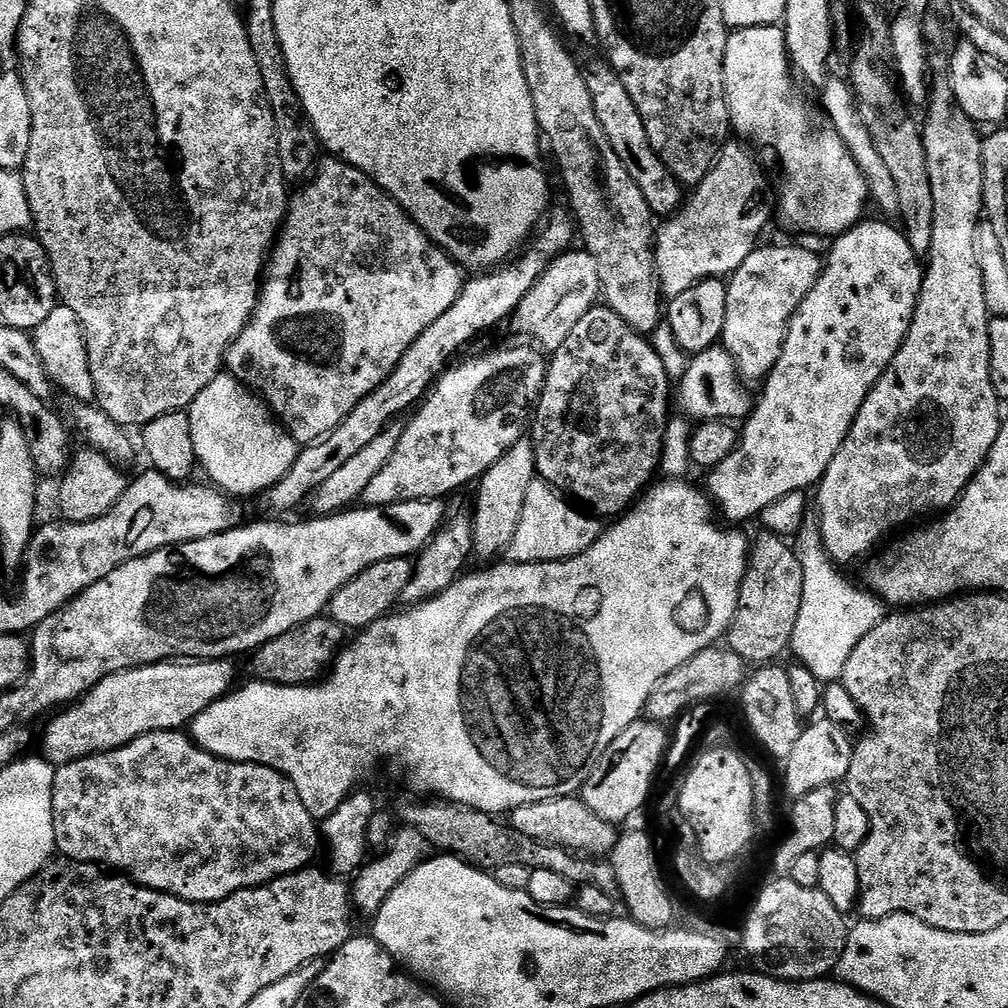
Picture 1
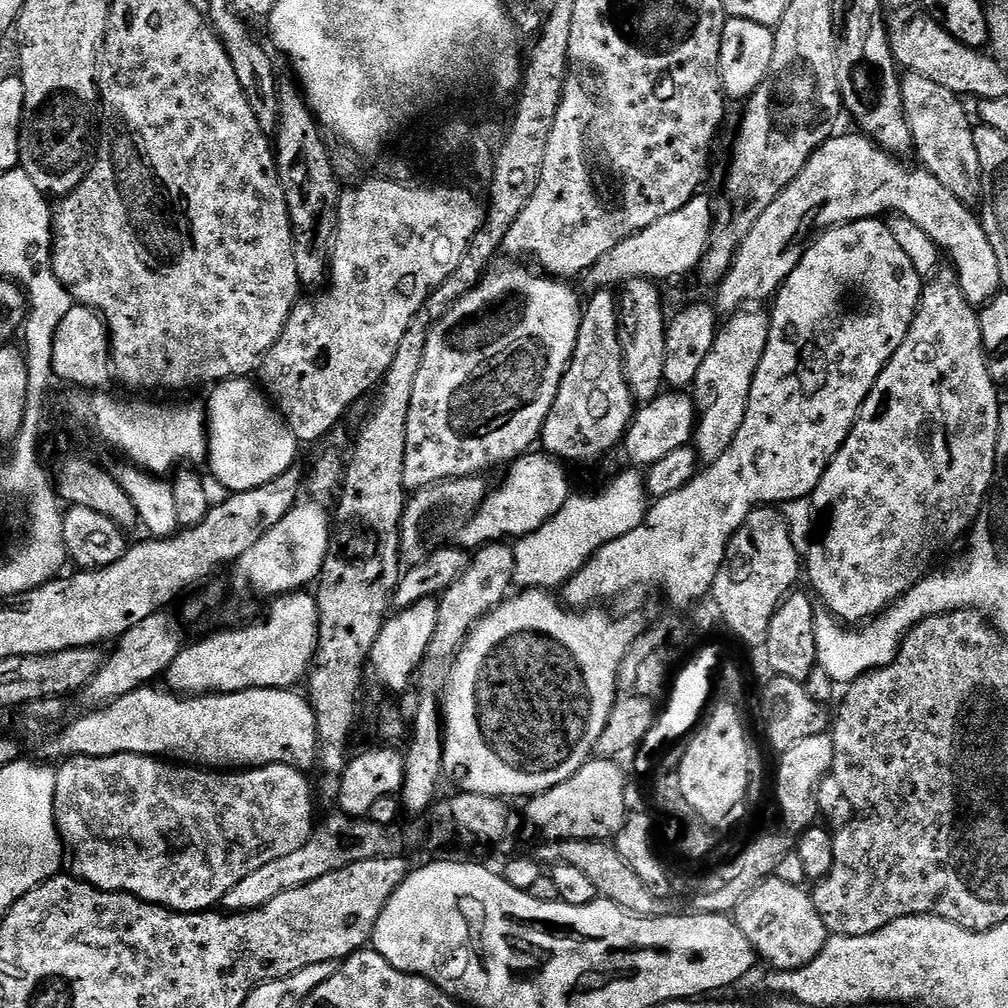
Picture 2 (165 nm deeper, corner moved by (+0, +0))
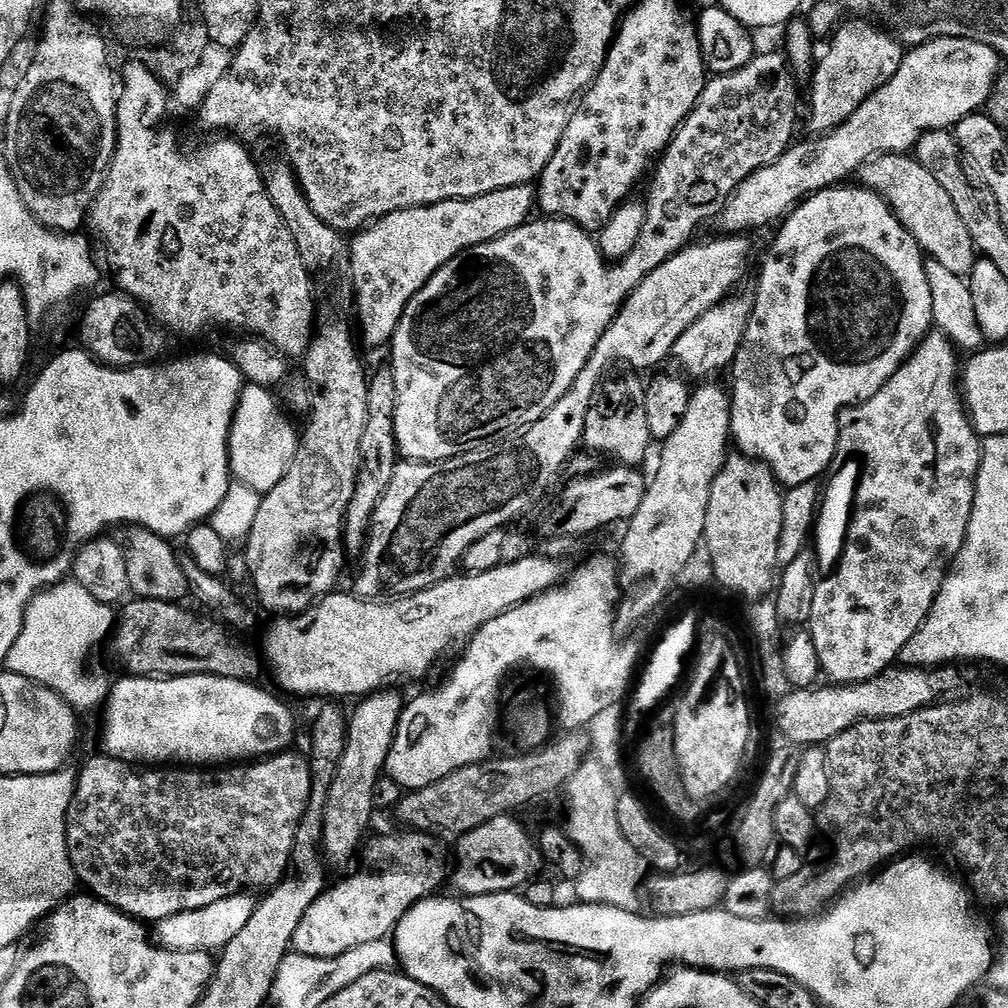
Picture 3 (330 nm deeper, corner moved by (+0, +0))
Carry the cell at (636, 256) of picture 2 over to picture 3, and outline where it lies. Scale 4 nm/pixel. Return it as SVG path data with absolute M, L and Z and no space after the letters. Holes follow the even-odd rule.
M938 38L925 44L917 44L911 50L905 51L902 66L898 66L898 74L886 82L877 92L850 118L832 132L817 135L812 140L793 143L786 149L782 158L778 158L770 166L762 166L743 180L736 187L736 193L726 202L718 217L719 231L724 234L748 234L751 228L768 228L779 225L797 204L808 199L815 192L834 188L845 183L847 176L855 177L860 167L876 156L895 156L908 154L915 149L916 144L927 132L943 132L955 129L958 122L967 116L975 116L990 98L994 82L1002 71L1002 57L999 52L982 42L959 40L958 38Z

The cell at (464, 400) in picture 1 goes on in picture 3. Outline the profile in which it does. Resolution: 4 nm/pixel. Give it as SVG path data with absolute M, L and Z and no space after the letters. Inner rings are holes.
M777 51L778 53L763 52L753 56L750 63L742 70L734 70L725 76L713 75L709 79L696 108L685 118L683 124L680 125L680 131L669 142L668 149L664 151L658 161L658 167L651 177L651 180L653 179L652 193L649 194L648 200L646 199L646 215L642 234L638 238L634 250L623 260L612 263L605 260L600 252L599 243L593 237L591 240L588 237L591 235L574 222L559 218L533 219L520 228L510 230L485 244L467 248L462 254L450 258L450 262L446 262L446 266L439 268L430 278L430 282L426 282L426 286L422 286L422 290L418 290L418 294L414 294L414 298L410 298L410 302L398 322L398 330L394 330L390 341L390 349L392 348L390 367L398 390L394 430L396 431L396 446L399 455L405 461L433 464L439 460L449 460L455 456L461 456L464 452L471 452L485 442L495 441L505 434L515 434L530 427L534 422L538 422L538 418L542 418L542 414L546 414L546 410L550 410L550 406L554 406L554 402L558 402L558 398L565 396L570 390L570 386L574 386L574 382L578 378L578 374L582 374L590 354L594 354L594 346L598 346L602 334L610 326L613 318L620 313L621 306L624 305L633 290L650 273L658 270L658 266L662 266L662 262L666 262L672 256L677 256L682 249L689 247L694 240L692 235L707 220L715 221L719 217L726 202L736 193L736 187L743 180L750 178L758 170L762 170L762 166L770 166L778 158L782 158L784 151L792 147L794 143L792 135L796 132L796 107L799 104L801 107L802 92L800 96L799 90L796 89L797 77L789 65L787 55L781 54L779 51Z

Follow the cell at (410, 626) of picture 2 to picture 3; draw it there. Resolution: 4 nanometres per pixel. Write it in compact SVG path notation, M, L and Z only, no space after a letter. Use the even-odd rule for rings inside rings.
M381 690L371 696L361 699L356 713L351 713L348 725L348 741L342 754L342 762L338 762L338 774L334 774L334 786L330 786L330 798L324 811L324 859L329 865L344 868L356 856L368 827L374 816L374 786L381 776L385 775L386 758L390 754L390 746L394 746L394 734L398 726L399 716L404 710L405 697L400 697L396 690Z

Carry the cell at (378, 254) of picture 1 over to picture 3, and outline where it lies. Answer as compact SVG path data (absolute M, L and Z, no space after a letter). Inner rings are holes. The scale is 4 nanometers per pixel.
M519 184L469 200L447 200L428 208L391 212L355 233L350 240L352 286L365 342L372 348L380 348L383 344L385 347L394 330L398 330L398 322L410 298L430 282L439 268L467 248L490 242L529 223L532 208L534 212L537 204L533 185Z

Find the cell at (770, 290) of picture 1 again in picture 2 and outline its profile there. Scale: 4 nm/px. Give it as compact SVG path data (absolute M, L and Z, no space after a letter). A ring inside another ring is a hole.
M748 311L733 312L725 319L728 320L725 324L723 321L719 325L714 346L710 346L710 354L706 354L706 362L702 362L696 375L694 403L698 423L694 433L694 447L697 457L705 465L722 458L722 454L730 450L739 428L742 427L742 418L746 418L750 386L754 386L754 374L766 350L769 313Z

